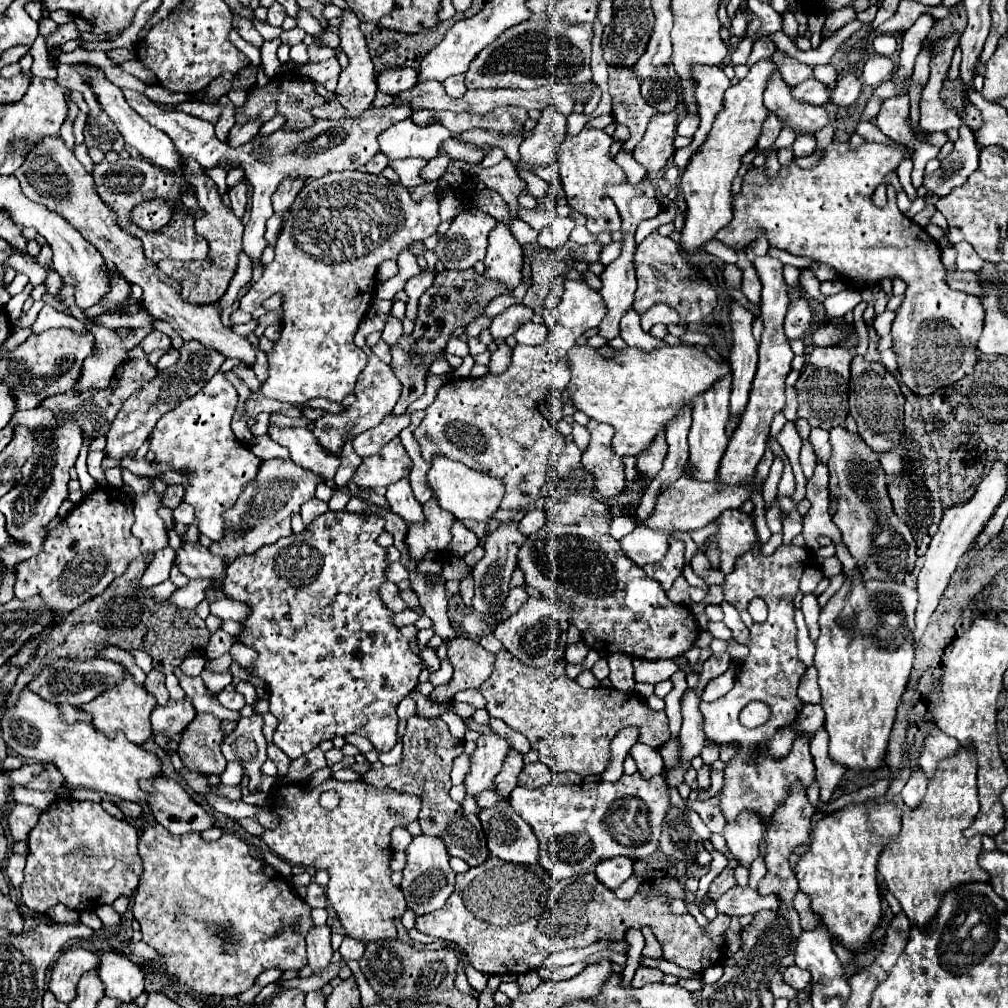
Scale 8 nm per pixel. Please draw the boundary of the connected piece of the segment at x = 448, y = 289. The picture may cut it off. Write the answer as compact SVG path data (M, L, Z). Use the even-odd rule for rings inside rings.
M473 267L467 269L467 271L437 273L433 287L427 289L419 299L419 311L417 311L413 333L411 335L401 335L397 345L391 347L391 355L393 355L391 367L395 371L395 377L401 381L401 397L399 397L393 413L405 411L415 399L419 399L425 393L427 371L429 371L433 359L437 359L437 355L443 353L451 333L457 327L465 327L467 323L481 317L485 307L489 305L489 301L495 299L497 295L503 295L505 291L507 291L505 283L487 279L485 275L479 275ZM411 351L415 351L421 357L421 363L411 361Z

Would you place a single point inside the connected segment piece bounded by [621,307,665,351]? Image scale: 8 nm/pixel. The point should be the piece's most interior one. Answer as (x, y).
(631, 332)

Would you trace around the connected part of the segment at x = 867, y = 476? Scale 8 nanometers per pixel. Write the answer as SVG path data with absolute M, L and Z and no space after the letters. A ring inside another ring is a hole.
M841 425L829 429L829 443L829 501L837 505L833 523L843 533L849 553L865 567L863 579L903 581L903 571L911 571L913 559L917 559L917 545L909 527L893 511L885 485L887 473L879 465L877 453L867 447L859 433Z

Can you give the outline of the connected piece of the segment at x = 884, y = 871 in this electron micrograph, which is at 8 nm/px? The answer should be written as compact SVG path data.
M959 747L957 753L949 755L947 759L941 759L937 765L935 775L929 779L927 793L917 809L907 809L903 813L903 825L901 833L895 839L889 839L885 843L885 849L879 857L879 873L883 875L887 887L893 891L893 895L899 899L905 915L909 921L917 927L925 927L931 923L933 915L937 913L939 899L945 893L945 889L953 889L961 883L969 881L989 881L989 873L979 867L977 855L981 851L981 835L965 837L965 829L969 829L975 821L975 815L979 811L979 799L977 799L977 763L975 763L975 751L973 747Z

